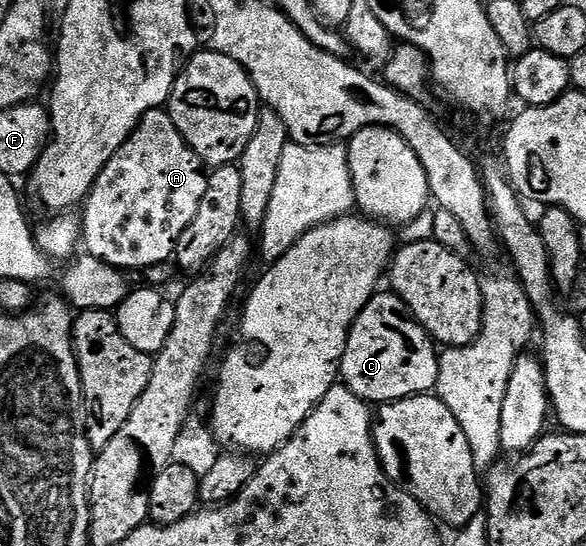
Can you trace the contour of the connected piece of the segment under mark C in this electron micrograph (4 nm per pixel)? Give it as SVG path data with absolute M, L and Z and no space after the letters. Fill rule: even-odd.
M378 292L359 312L347 336L339 374L355 396L370 404L384 404L430 393L437 385L438 357L438 347L414 320L401 297L392 292Z

